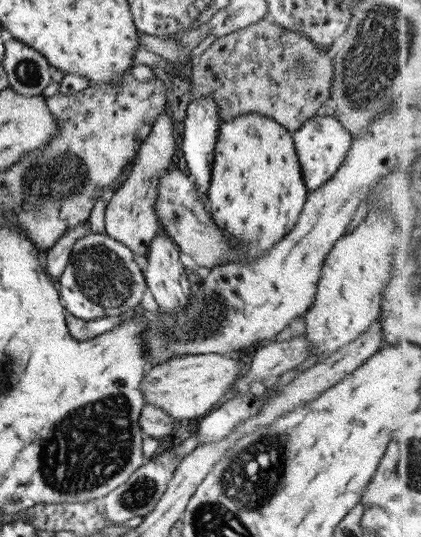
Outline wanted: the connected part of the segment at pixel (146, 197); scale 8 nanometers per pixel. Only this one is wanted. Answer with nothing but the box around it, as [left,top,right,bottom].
[104,105,174,257]

